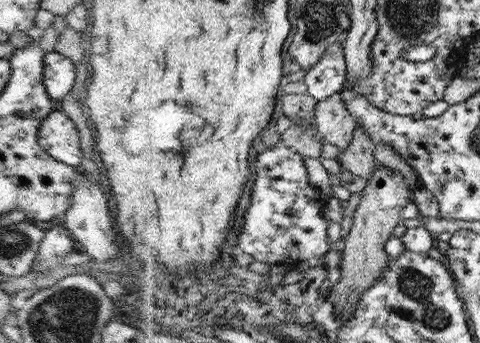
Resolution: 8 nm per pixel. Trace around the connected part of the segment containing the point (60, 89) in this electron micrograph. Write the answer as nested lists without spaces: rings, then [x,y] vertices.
[[[56,52],[45,53],[43,82],[48,95],[57,104],[70,93],[76,79],[74,63],[65,55]]]

